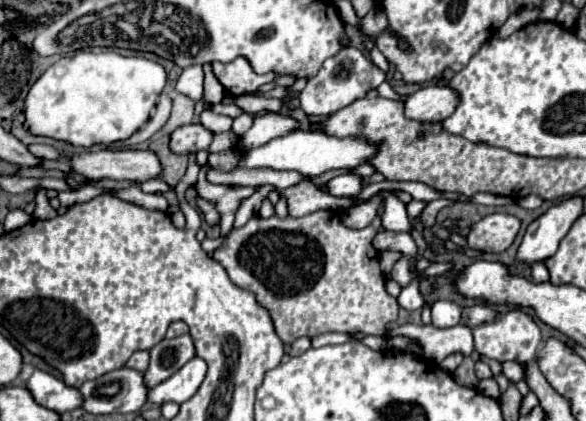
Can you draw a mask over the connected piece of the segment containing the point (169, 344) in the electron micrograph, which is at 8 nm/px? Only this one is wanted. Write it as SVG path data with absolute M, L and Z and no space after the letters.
M185 333L181 337L159 341L149 353L151 363L145 371L145 383L147 387L155 387L181 369L187 361L191 361L195 357L195 347L191 335Z

